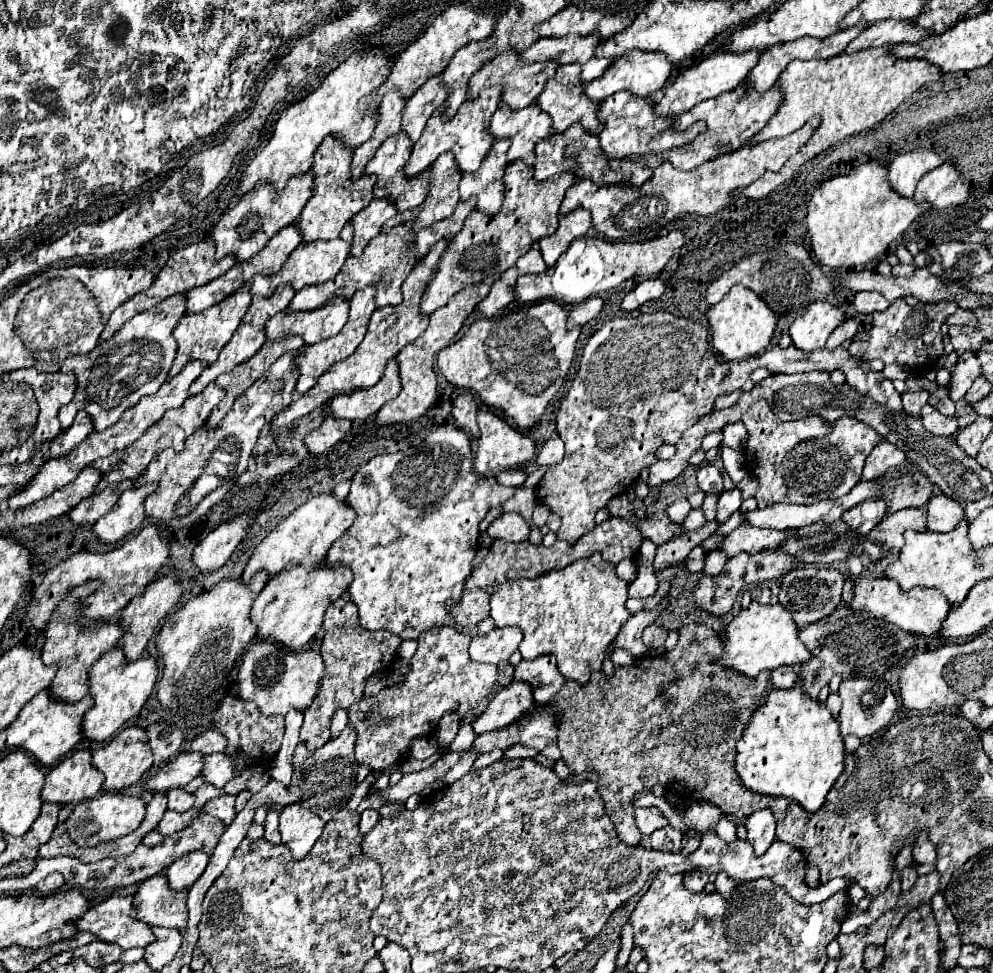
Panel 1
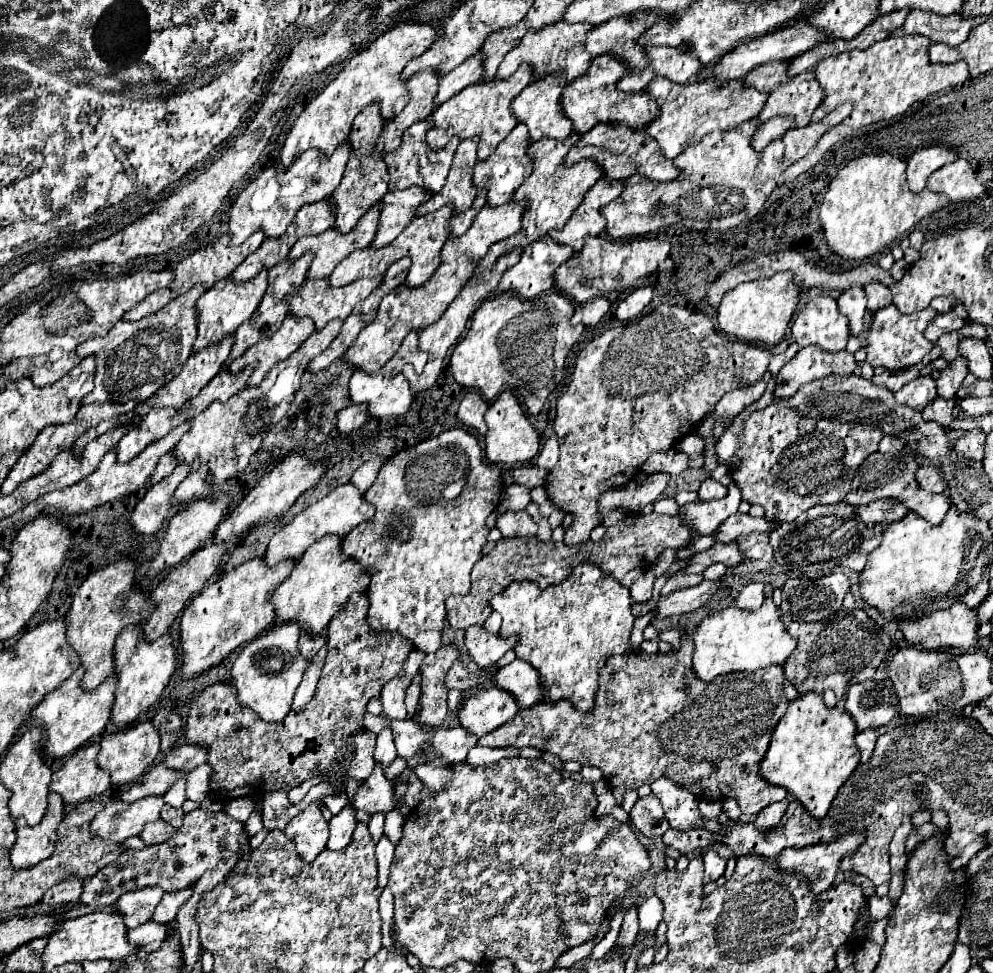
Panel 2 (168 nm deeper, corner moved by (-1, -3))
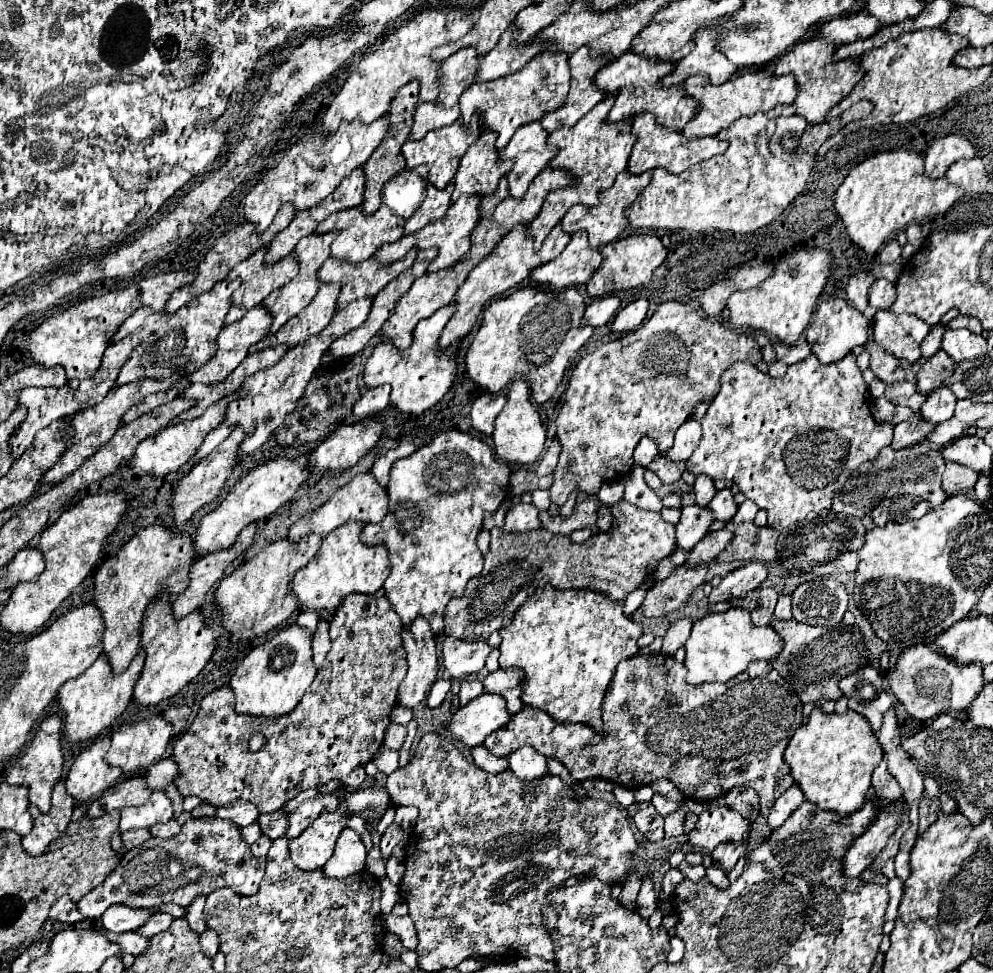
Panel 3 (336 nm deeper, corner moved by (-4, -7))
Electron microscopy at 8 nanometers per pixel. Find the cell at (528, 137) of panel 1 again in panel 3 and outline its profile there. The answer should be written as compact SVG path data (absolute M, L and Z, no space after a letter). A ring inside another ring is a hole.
M582 46L582 50L574 52L570 56L570 72L572 72L572 88L568 94L566 104L546 114L540 122L548 132L554 132L558 128L570 128L574 126L582 116L586 116L600 100L604 100L604 92L594 84L596 72L610 62L610 56L592 56L588 46Z

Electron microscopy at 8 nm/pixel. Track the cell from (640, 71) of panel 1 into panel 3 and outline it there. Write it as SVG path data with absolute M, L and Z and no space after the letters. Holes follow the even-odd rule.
M700 28L696 34L694 50L676 62L676 70L668 74L662 84L674 86L694 74L708 74L714 84L728 82L738 72L738 66L728 62L728 58L718 50L718 40L720 32L716 28Z

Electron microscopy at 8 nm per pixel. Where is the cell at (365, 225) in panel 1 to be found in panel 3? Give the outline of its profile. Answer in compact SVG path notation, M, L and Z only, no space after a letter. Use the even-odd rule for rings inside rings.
M450 182L444 190L438 190L436 186L430 186L430 184L428 184L426 200L424 200L422 206L406 220L406 224L404 224L404 234L414 234L414 232L420 230L422 226L426 226L430 220L442 218L442 214L446 214L448 206L450 206L450 198L452 198L452 182Z

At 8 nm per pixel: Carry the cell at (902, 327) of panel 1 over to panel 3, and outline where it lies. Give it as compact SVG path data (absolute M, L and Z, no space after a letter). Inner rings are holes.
M878 310L874 316L874 340L892 352L896 358L916 362L920 358L920 342L930 332L930 326L910 314L892 314Z

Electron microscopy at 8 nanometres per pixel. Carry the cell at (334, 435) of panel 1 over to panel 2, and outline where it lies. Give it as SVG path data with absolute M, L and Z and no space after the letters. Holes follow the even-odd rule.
M351 404L337 414L337 430L339 430L339 434L349 434L349 432L357 430L365 420L367 420L367 414L365 414L363 406Z

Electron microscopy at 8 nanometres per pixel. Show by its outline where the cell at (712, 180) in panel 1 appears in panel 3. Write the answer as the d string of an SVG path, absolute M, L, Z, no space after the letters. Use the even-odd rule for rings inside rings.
M776 106L770 112L758 112L754 116L740 118L732 122L728 128L724 128L718 136L722 140L728 140L730 146L724 154L712 156L710 160L700 162L698 166L682 172L682 174L670 174L668 170L656 168L650 184L646 186L644 194L634 202L630 210L626 210L626 216L630 218L630 226L634 228L664 228L664 230L728 230L728 232L756 232L758 228L770 224L774 218L781 215L798 194L802 194L810 172L816 162L818 148L836 132L832 122L822 122L822 124L808 124L804 132L804 140L800 148L794 152L792 158L788 160L778 160L768 148L768 136L766 136L766 122L776 116L786 116L794 114L792 106Z

